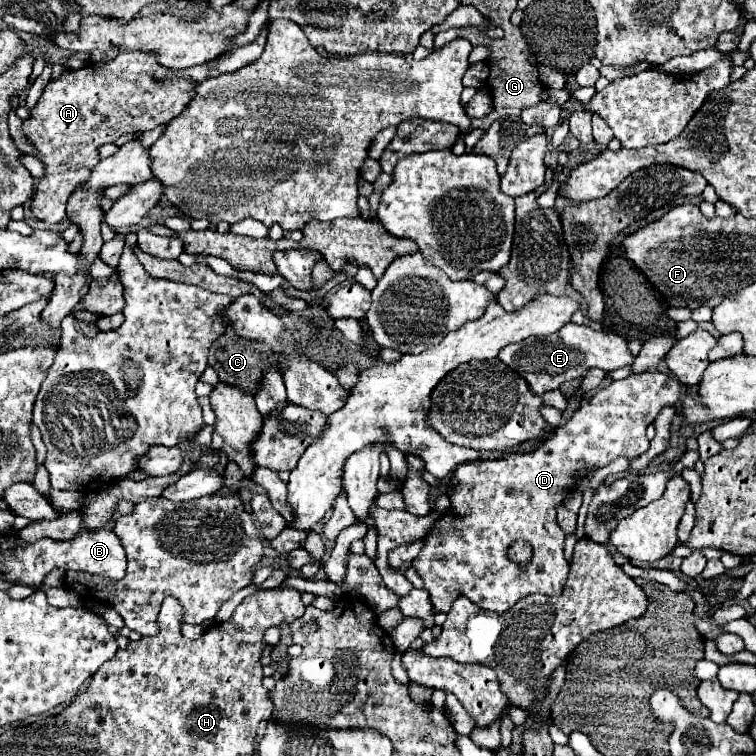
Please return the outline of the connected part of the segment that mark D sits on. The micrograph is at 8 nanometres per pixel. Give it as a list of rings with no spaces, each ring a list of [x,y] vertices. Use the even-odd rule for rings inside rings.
[[[646,371],[642,375],[630,375],[622,381],[612,381],[604,389],[596,391],[596,395],[588,403],[582,403],[568,423],[556,427],[554,435],[546,439],[536,451],[510,455],[504,459],[478,459],[460,465],[454,471],[448,489],[452,503],[450,509],[430,529],[422,553],[412,561],[412,567],[416,567],[418,575],[424,581],[424,589],[430,591],[434,609],[448,613],[454,599],[458,595],[466,595],[482,609],[504,613],[526,595],[560,595],[566,585],[570,563],[564,557],[566,535],[556,521],[556,507],[568,493],[574,491],[574,485],[582,473],[582,465],[588,463],[604,467],[618,457],[634,459],[644,453],[650,445],[646,439],[646,427],[658,417],[662,407],[676,405],[678,397],[680,381],[666,373]],[[514,541],[526,541],[532,547],[532,559],[526,563],[526,567],[520,567],[508,557],[508,547]]]

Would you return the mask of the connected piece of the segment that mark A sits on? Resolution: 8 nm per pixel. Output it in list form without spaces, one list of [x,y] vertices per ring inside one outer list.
[[[120,51],[108,63],[92,63],[82,69],[64,69],[58,79],[48,81],[42,91],[42,97],[30,111],[30,117],[22,123],[22,131],[28,143],[36,149],[36,157],[44,165],[44,177],[38,179],[36,191],[32,197],[32,213],[46,221],[58,223],[66,217],[66,201],[74,187],[80,181],[90,177],[92,169],[98,165],[98,147],[106,143],[114,143],[120,135],[136,133],[136,131],[150,131],[162,123],[172,121],[186,109],[186,105],[194,99],[194,87],[198,81],[184,81],[184,79],[164,79],[158,81],[154,71],[158,69],[158,57],[154,53],[138,53],[138,51]]]

